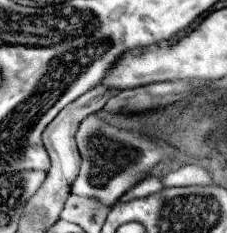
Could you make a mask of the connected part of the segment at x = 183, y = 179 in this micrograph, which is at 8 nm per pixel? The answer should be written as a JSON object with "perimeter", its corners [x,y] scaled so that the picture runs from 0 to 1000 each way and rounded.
{"perimeter":[[[806,708],[780,734],[718,751],[718,785],[736,803],[806,803],[806,794],[930,794],[930,742],[885,708]]]}

